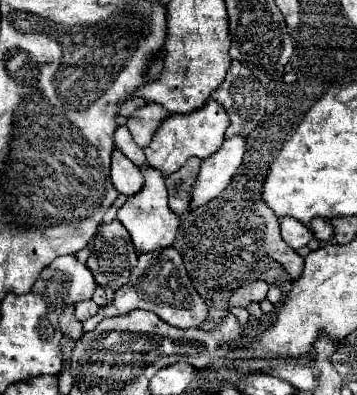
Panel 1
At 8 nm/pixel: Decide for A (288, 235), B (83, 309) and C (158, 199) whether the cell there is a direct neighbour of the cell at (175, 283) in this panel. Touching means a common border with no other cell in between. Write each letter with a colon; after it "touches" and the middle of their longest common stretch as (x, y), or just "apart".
A: apart
B: touches (92, 316)
C: touches (161, 248)

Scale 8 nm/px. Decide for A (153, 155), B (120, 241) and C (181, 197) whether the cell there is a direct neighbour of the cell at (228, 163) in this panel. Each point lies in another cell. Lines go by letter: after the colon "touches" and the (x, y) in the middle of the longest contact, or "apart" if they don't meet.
A: touches (215, 151)
B: apart
C: touches (193, 184)

